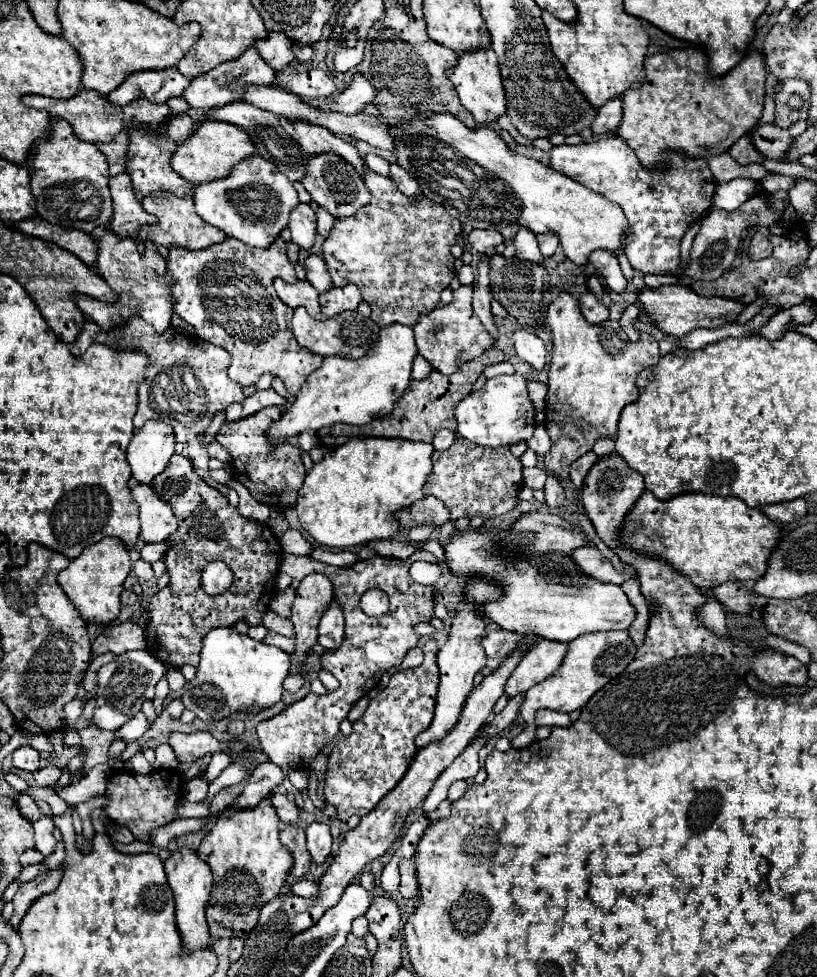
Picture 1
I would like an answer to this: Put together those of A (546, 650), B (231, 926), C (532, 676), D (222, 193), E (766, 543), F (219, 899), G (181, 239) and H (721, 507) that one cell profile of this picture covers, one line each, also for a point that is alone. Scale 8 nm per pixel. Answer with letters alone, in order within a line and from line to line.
A C
B F
D
E H
G

